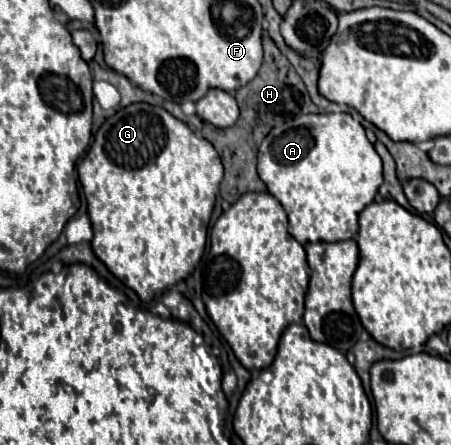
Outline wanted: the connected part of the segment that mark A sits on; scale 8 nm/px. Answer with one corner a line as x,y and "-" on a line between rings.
349,113
299,115
291,121
275,125
259,145
257,171
267,191
283,205
289,217
289,233
301,243
345,241
359,231
359,213
373,201
383,183
383,165
375,147
369,143
365,129

